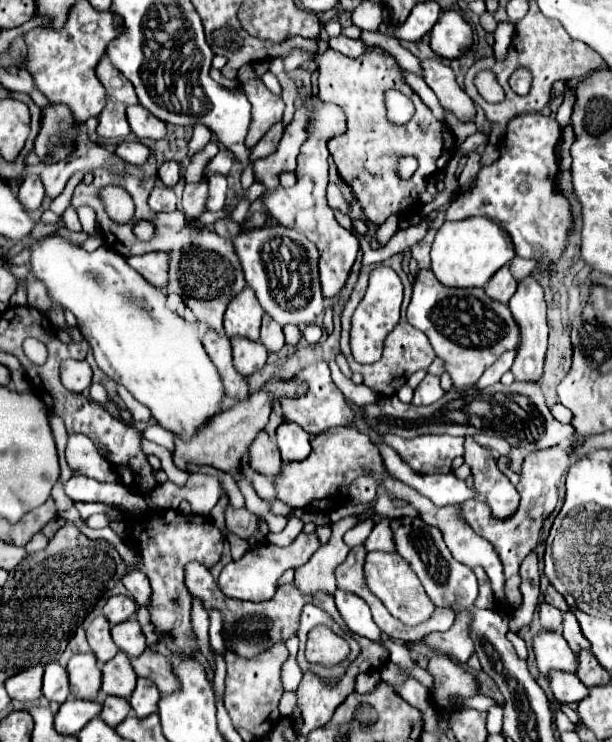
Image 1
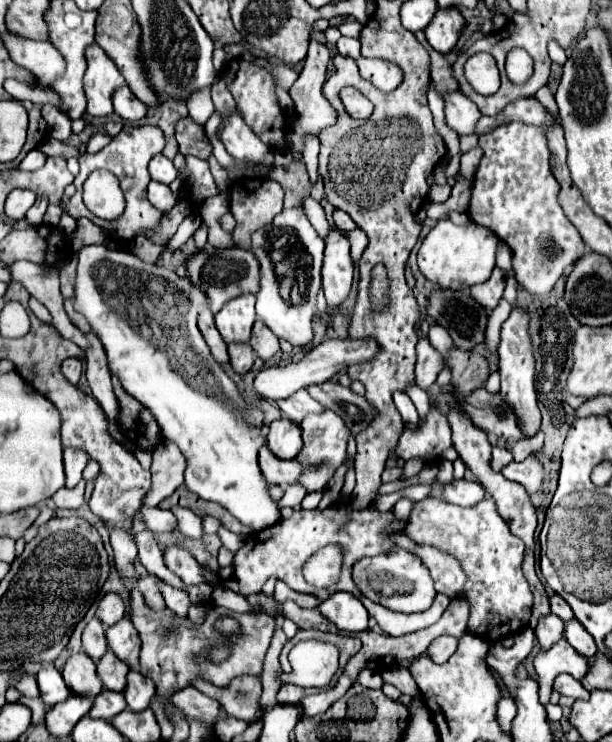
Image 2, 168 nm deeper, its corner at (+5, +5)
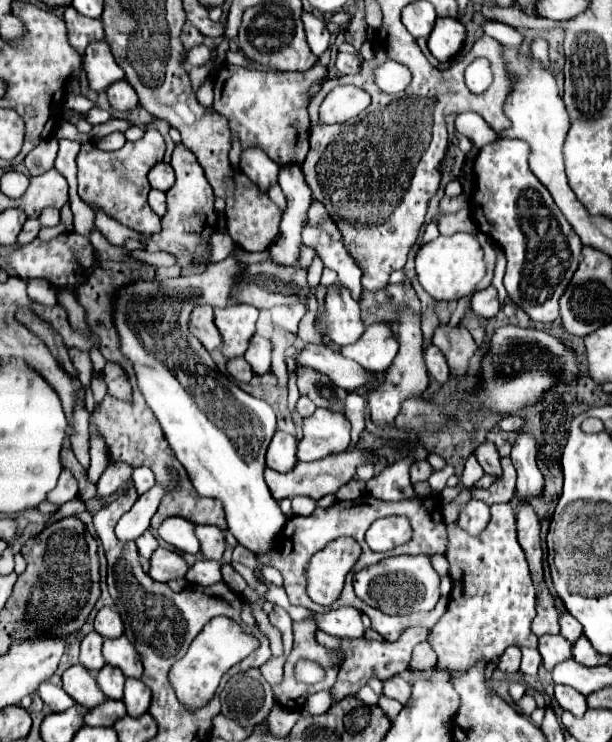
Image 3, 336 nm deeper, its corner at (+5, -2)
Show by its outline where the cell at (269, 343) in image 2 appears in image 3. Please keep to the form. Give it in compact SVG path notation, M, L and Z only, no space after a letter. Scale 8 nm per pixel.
M255 334L245 352L245 360L251 364L253 374L267 374L271 368L271 342L259 334Z

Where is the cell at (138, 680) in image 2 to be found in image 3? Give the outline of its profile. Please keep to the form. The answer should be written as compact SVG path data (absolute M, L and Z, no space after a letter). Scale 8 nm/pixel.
M127 678L125 682L125 696L123 702L127 706L127 714L137 718L149 710L151 704L151 690L137 678Z

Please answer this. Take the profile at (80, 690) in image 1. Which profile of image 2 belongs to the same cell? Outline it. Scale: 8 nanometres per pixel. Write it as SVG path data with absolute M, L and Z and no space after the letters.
M71 655L63 667L63 679L67 683L67 687L71 689L71 693L95 699L99 695L99 691L103 689L101 679L97 677L97 669L95 663L89 655Z

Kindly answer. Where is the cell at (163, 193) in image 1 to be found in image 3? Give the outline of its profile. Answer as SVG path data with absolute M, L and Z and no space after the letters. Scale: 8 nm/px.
M151 190L151 192L149 192L149 206L151 206L151 210L153 210L159 218L163 218L165 212L167 212L165 192L161 192L161 190Z

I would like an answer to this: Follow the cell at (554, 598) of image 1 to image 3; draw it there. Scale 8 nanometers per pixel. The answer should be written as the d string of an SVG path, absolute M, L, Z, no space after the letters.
M567 612L561 614L559 624L561 624L561 636L567 638L571 644L577 642L577 638L583 634L583 626L571 614L567 614Z

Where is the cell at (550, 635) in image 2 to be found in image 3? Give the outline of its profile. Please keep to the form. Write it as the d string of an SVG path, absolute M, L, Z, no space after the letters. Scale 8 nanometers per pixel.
M561 634L541 636L539 638L539 652L543 656L543 666L545 666L547 672L551 672L553 666L557 666L557 662L569 660L573 656L571 654L571 644Z

